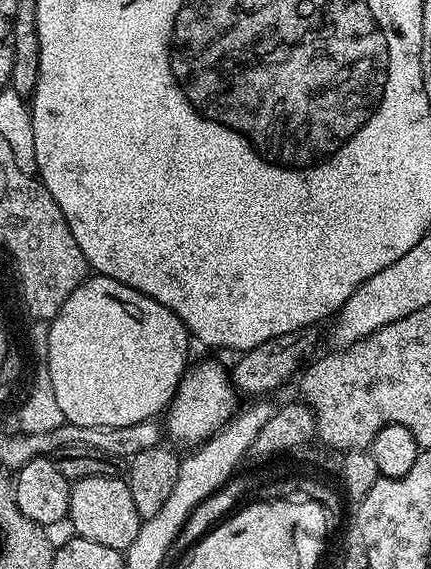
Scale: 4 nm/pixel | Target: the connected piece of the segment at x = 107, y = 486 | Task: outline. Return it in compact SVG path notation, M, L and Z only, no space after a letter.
M89 476L72 482L67 519L78 538L97 541L97 545L109 545L109 549L124 553L133 545L141 522L126 478L113 476Z

